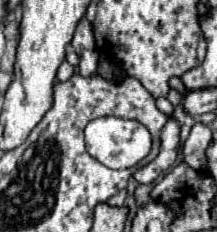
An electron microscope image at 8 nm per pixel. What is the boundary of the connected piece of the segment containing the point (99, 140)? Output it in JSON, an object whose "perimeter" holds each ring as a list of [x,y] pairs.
{"perimeter":[[[116,116],[96,118],[94,122],[90,122],[86,126],[84,134],[86,134],[88,152],[108,168],[118,168],[118,170],[132,168],[142,158],[146,158],[152,150],[152,136],[150,136],[148,128],[144,124],[140,124],[138,120],[124,120],[124,118],[116,118]]]}

